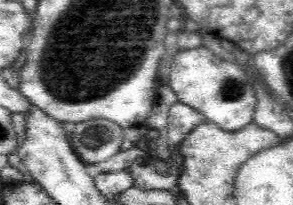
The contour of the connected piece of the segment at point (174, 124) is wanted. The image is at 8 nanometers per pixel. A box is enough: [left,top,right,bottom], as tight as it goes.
[167,102,208,150]

